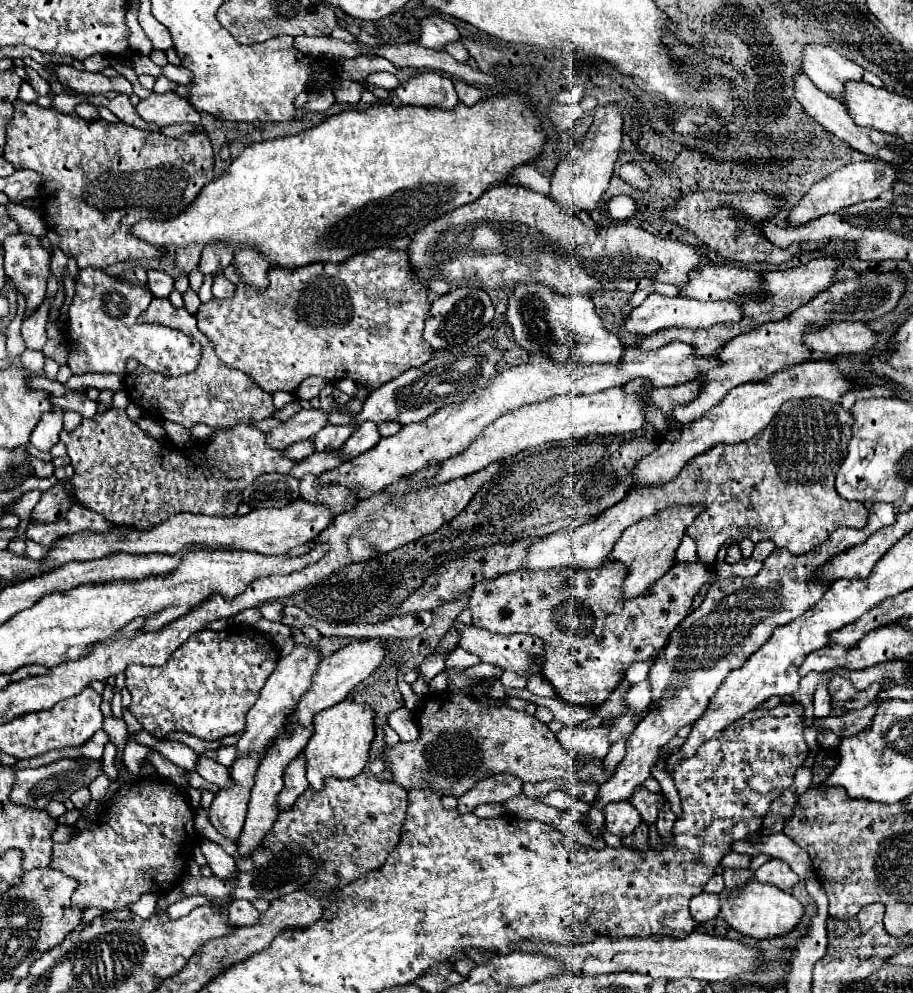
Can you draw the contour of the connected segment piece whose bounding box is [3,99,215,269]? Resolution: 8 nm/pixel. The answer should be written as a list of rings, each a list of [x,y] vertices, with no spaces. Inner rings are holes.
[[[15,101],[15,115],[13,115],[13,123],[9,123],[9,129],[7,129],[7,145],[5,145],[5,153],[3,157],[15,167],[15,169],[33,169],[37,173],[41,173],[45,177],[45,183],[43,183],[43,191],[41,191],[41,211],[43,211],[43,217],[45,217],[45,223],[51,231],[59,233],[61,237],[61,245],[59,249],[65,253],[65,255],[73,255],[79,269],[83,267],[97,267],[97,269],[105,269],[109,265],[115,265],[115,263],[121,263],[121,261],[139,261],[139,259],[161,259],[167,255],[165,249],[157,249],[155,245],[149,245],[145,241],[139,241],[133,233],[131,233],[131,227],[141,221],[141,219],[159,219],[159,221],[165,221],[165,219],[171,219],[175,215],[179,215],[181,211],[185,211],[193,201],[195,197],[201,193],[201,189],[211,183],[215,179],[215,173],[213,173],[213,149],[211,149],[211,143],[205,135],[201,133],[185,133],[177,139],[171,139],[171,137],[165,137],[163,133],[151,133],[151,131],[141,131],[133,125],[127,125],[127,123],[107,123],[107,121],[85,121],[81,119],[75,111],[73,113],[59,113],[57,109],[53,107],[39,107],[37,103],[25,103],[25,101]]]

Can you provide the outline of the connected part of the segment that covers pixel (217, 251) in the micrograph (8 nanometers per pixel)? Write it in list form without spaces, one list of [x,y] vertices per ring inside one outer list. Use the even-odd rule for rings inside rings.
[[[209,243],[205,245],[203,253],[201,253],[201,261],[199,267],[203,271],[203,275],[221,275],[223,267],[227,267],[233,259],[233,247],[225,245],[225,243]]]

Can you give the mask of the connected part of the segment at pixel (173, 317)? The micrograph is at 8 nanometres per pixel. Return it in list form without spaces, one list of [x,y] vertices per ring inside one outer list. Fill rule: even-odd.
[[[153,299],[147,311],[137,319],[141,323],[159,323],[171,329],[179,329],[185,335],[195,337],[201,343],[201,361],[195,371],[181,375],[181,377],[165,377],[161,373],[149,371],[147,367],[139,365],[133,373],[125,377],[123,389],[127,391],[131,403],[135,403],[143,415],[153,417],[157,421],[175,421],[183,427],[193,427],[195,423],[205,423],[213,429],[233,427],[237,423],[253,423],[271,417],[277,409],[271,401],[271,395],[261,391],[245,373],[225,367],[219,357],[213,353],[213,345],[209,339],[197,329],[197,319],[187,313],[185,307],[173,307],[169,299]]]

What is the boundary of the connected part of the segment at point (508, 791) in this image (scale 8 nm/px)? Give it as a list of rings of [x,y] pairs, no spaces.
[[[503,773],[497,777],[487,777],[485,781],[479,781],[477,787],[473,787],[469,793],[459,797],[459,811],[471,813],[473,807],[481,803],[503,803],[515,795],[521,793],[523,781],[511,773]]]

